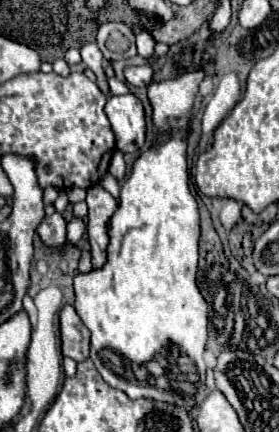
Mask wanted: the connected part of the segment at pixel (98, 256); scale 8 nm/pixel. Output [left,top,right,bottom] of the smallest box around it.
[86,185,116,269]

